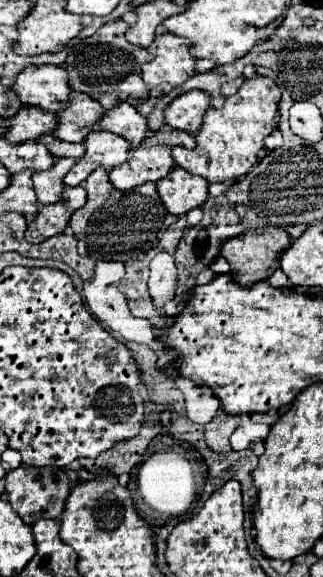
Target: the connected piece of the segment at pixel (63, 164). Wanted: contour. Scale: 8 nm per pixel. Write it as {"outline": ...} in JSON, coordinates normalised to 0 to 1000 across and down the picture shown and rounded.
{"outline":[[[176,276],[170,286],[146,296],[108,296],[102,300],[102,321],[121,348],[133,355],[176,352],[189,345],[195,331],[195,307],[214,300],[214,293],[232,286],[226,276]]]}

